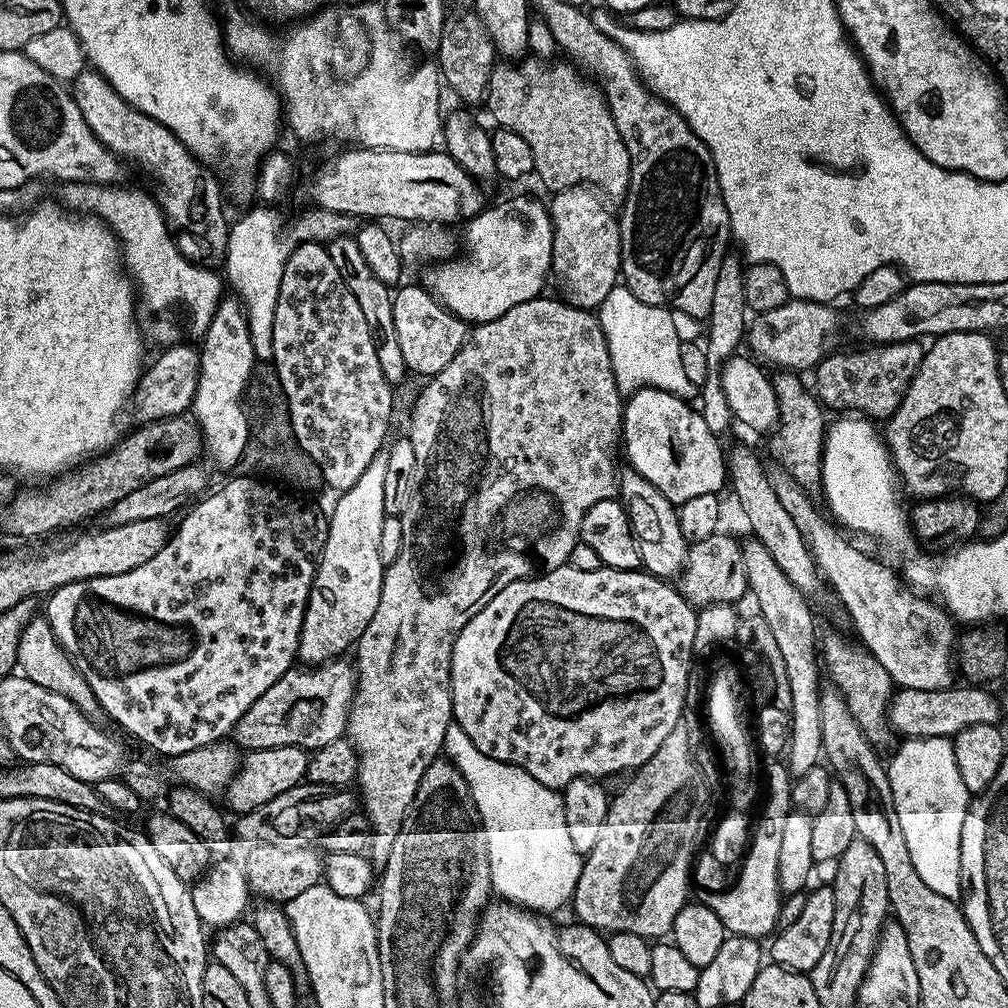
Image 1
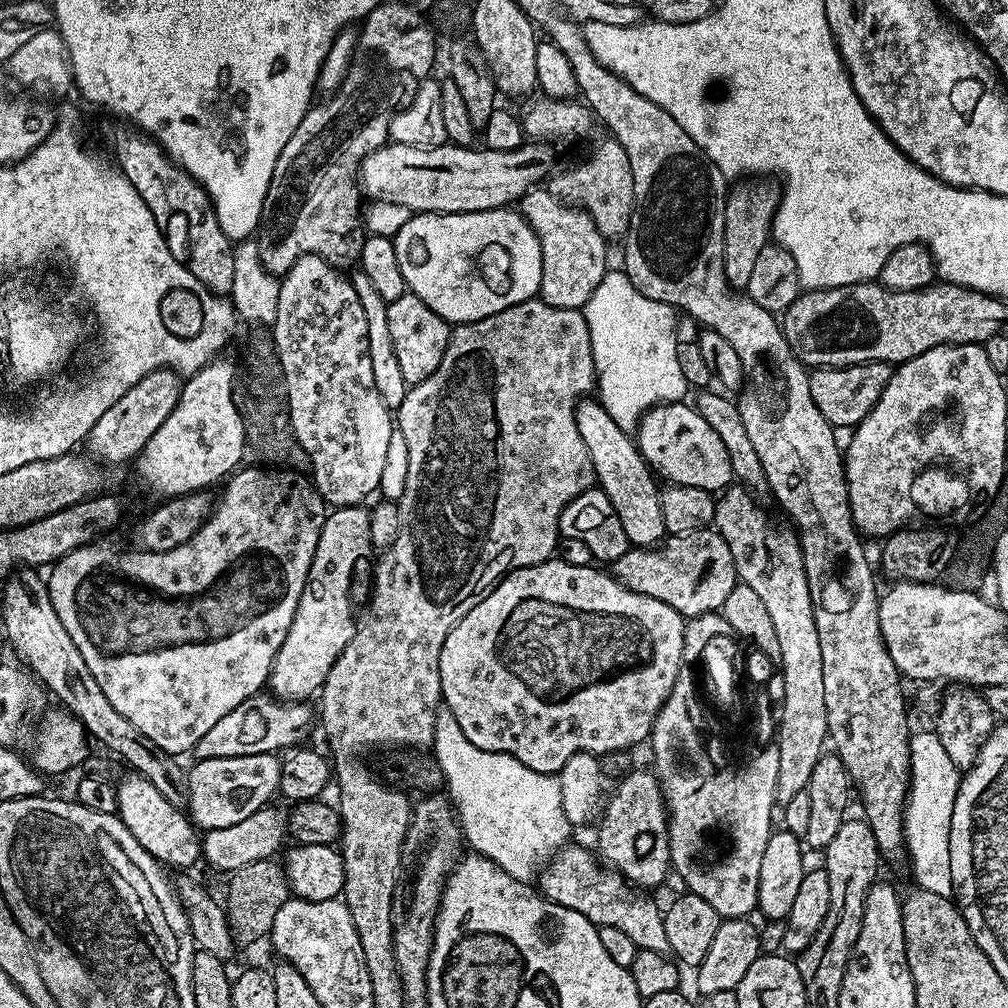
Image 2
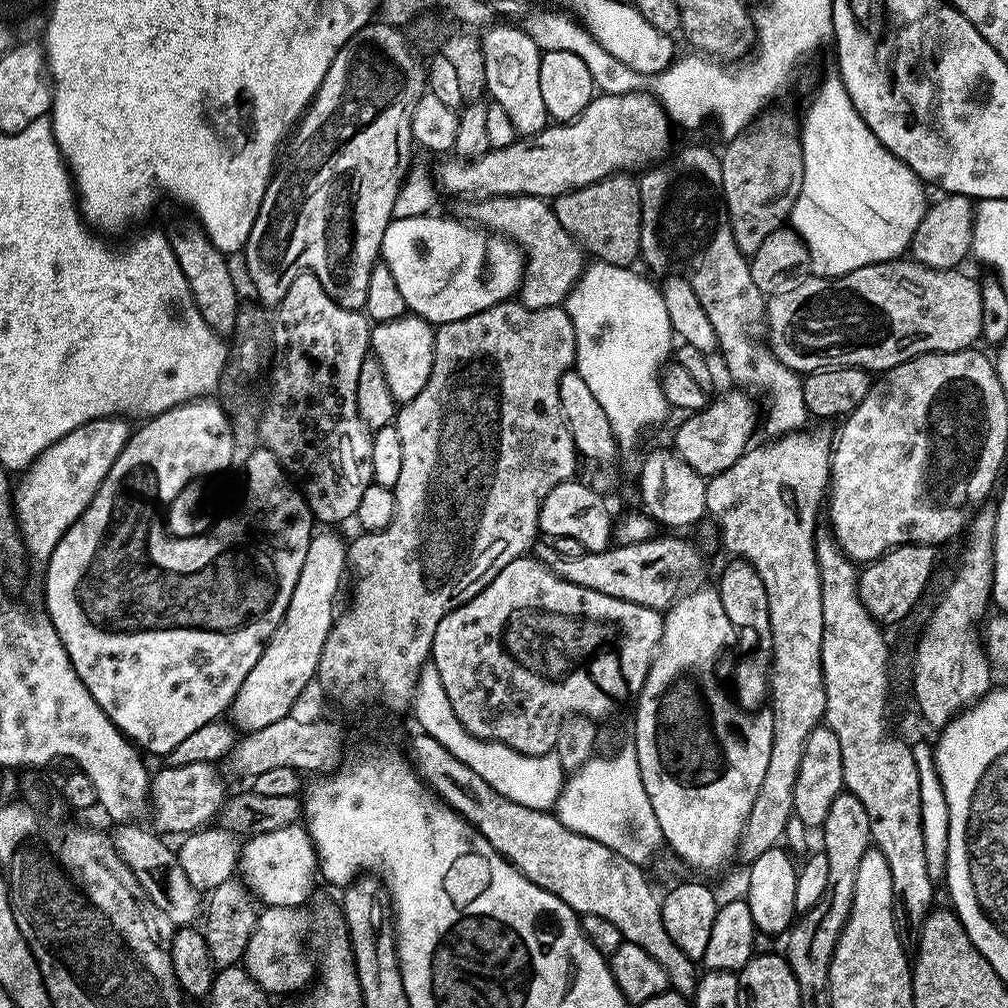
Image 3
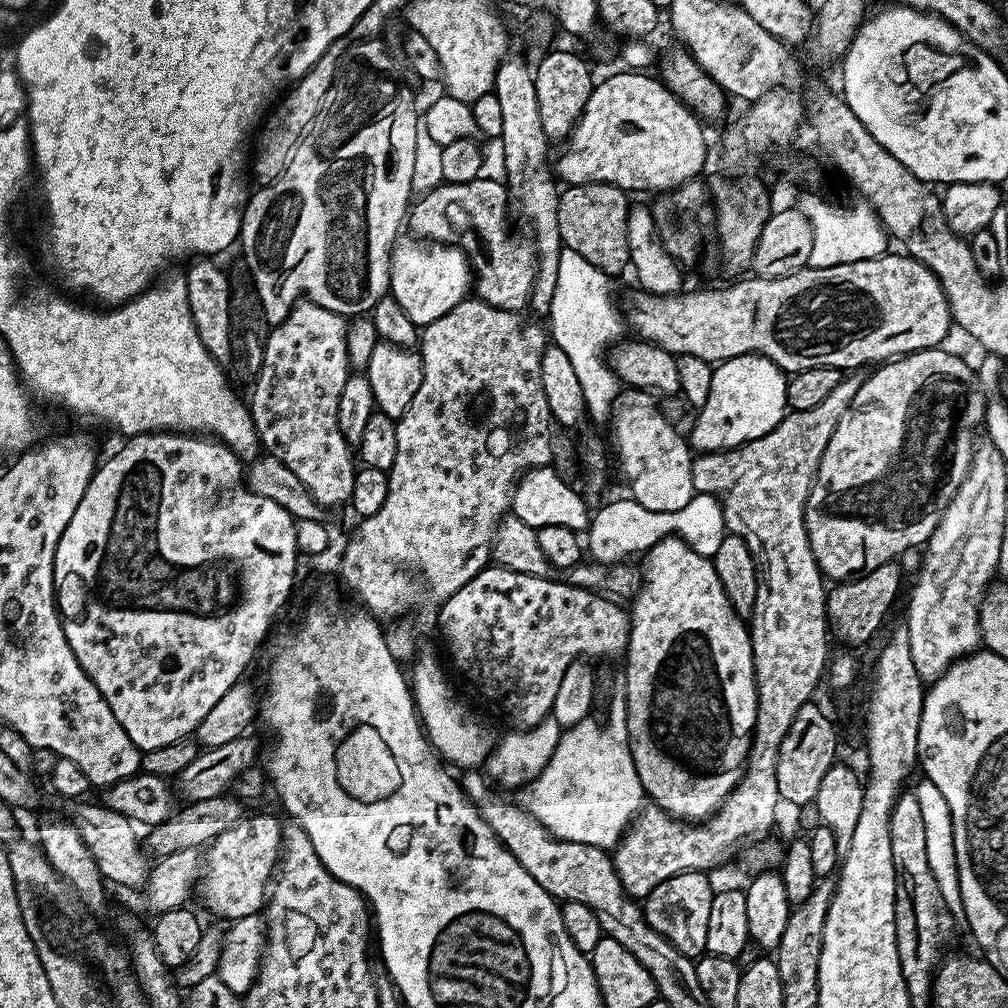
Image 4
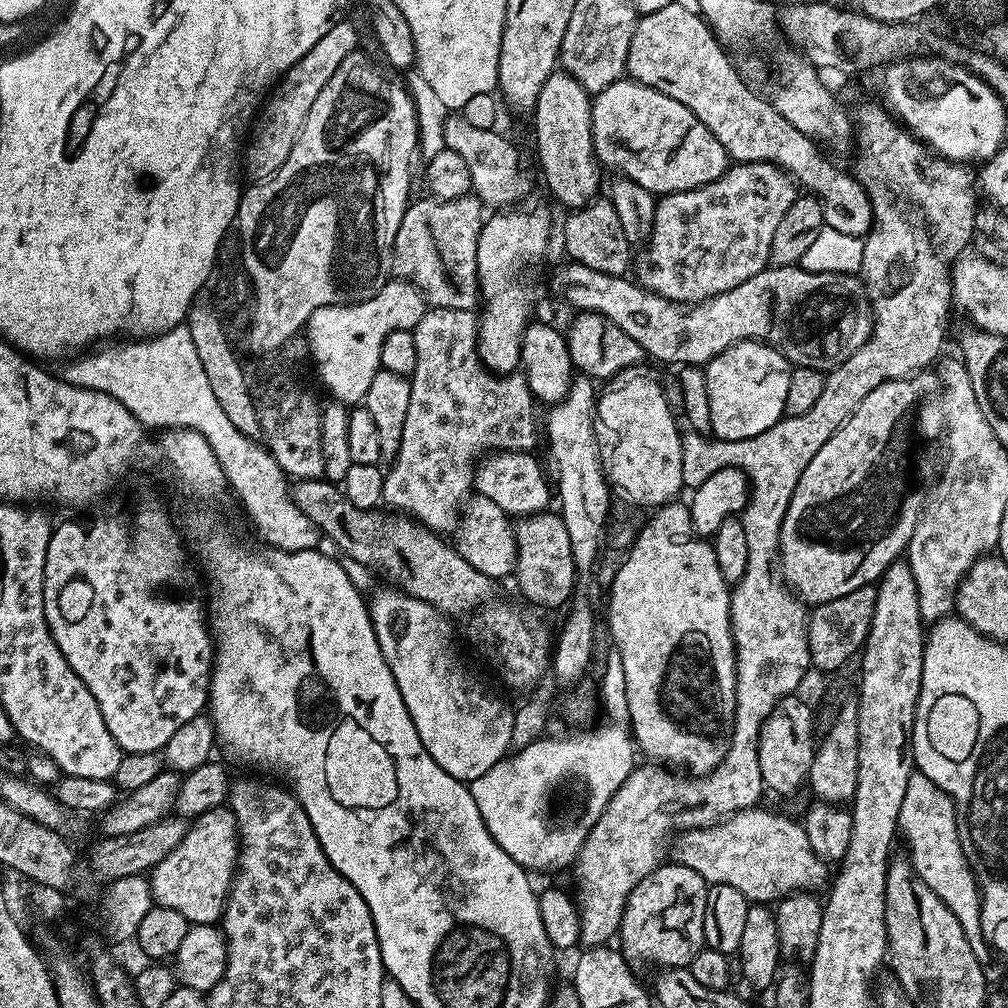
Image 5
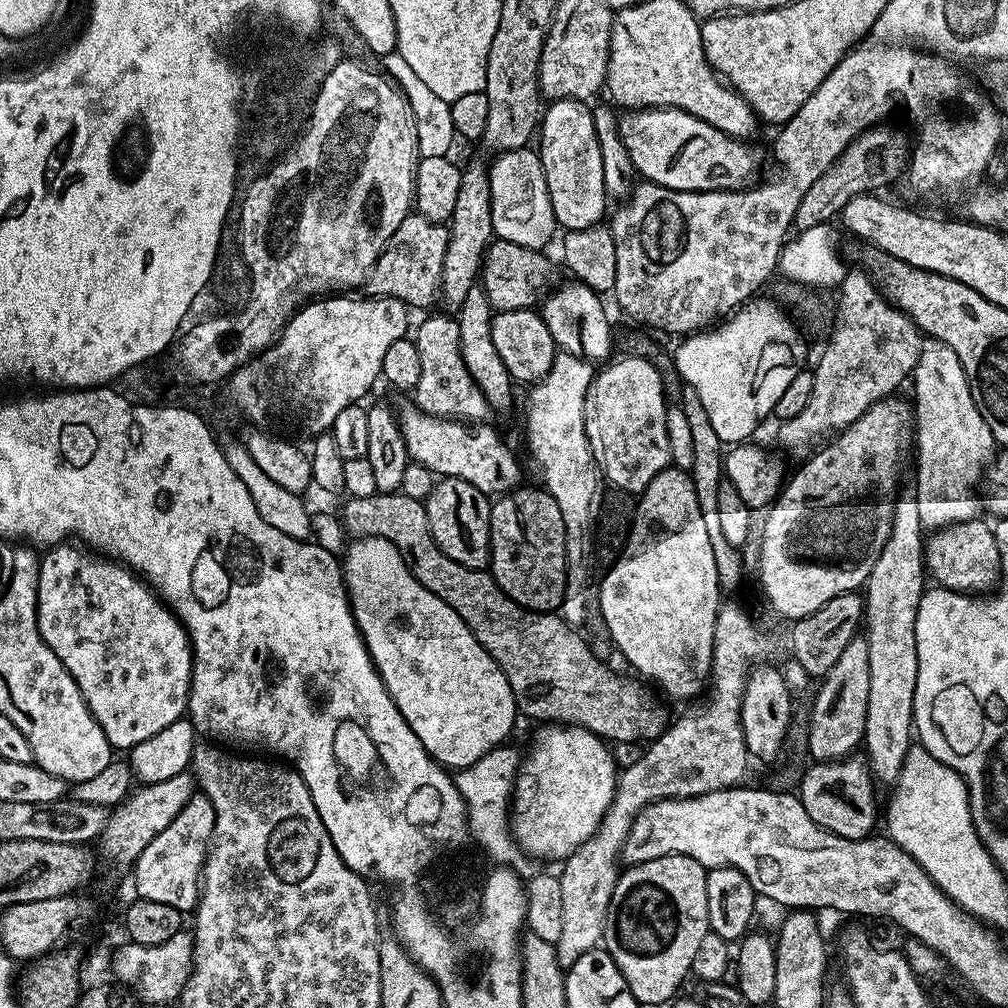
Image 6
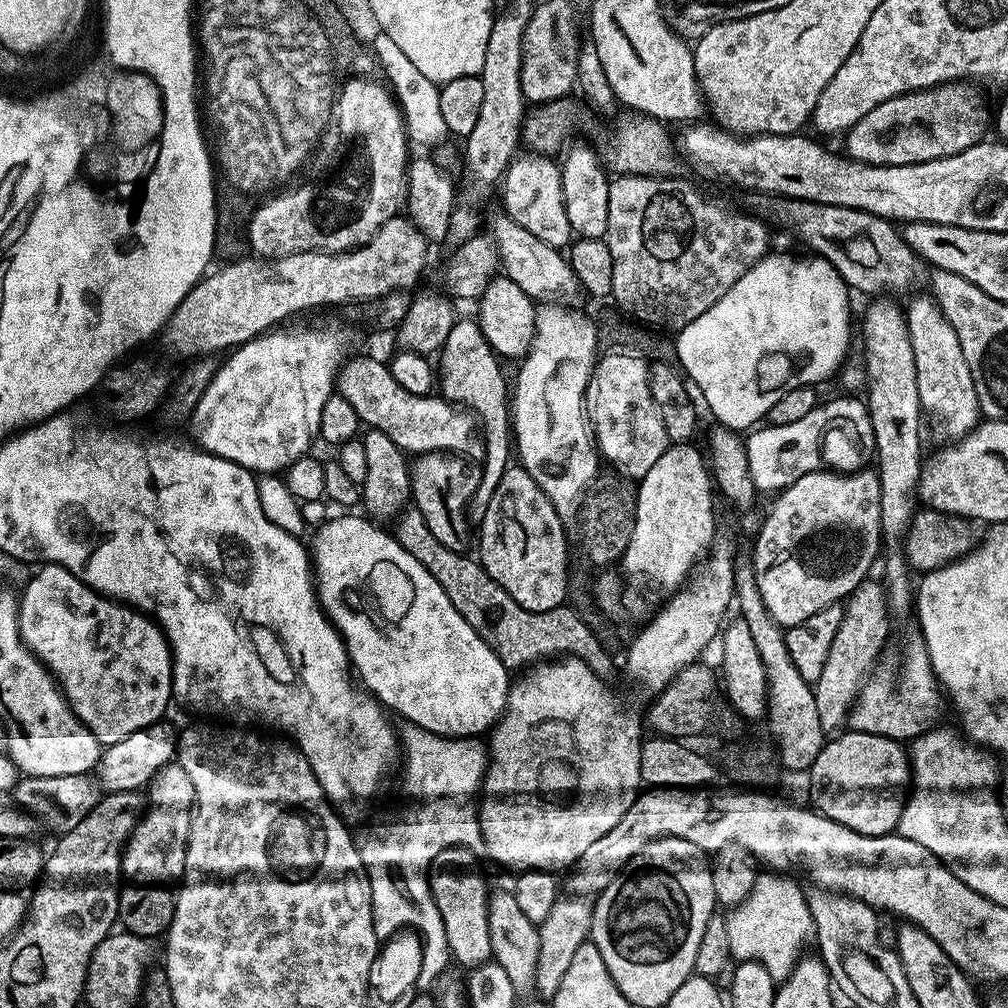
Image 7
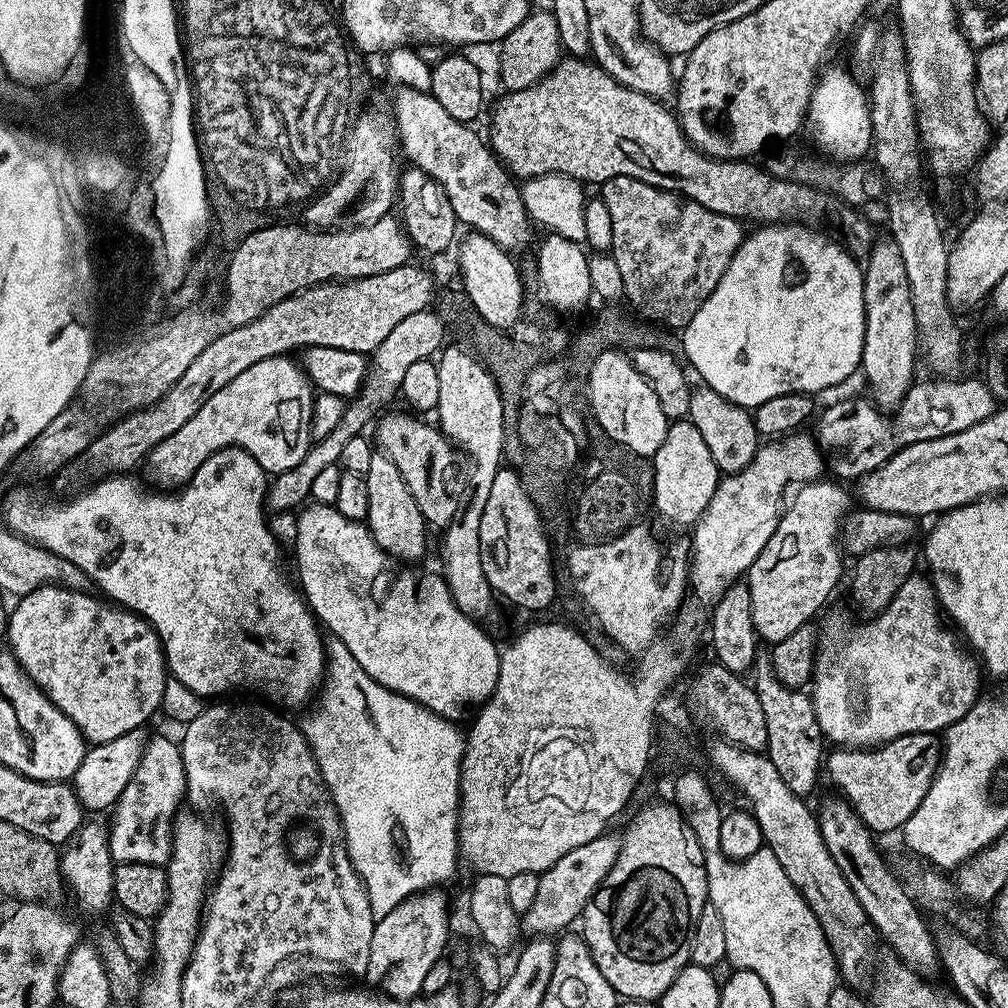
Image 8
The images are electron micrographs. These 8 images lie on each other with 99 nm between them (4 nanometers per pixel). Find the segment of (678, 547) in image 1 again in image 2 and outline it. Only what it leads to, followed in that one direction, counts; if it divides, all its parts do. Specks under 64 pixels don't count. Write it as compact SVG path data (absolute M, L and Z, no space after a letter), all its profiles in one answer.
M592 398L581 399L576 406L576 425L578 434L582 434L582 442L586 442L586 450L592 459L592 465L596 471L596 484L606 494L606 498L610 498L622 526L626 530L629 545L637 548L651 548L659 545L665 539L666 529L660 505L661 489L656 488L657 477L648 467L648 461L640 452L637 441L629 433L624 432L622 426L618 426L618 422L614 422L614 418L610 418L610 414L604 409L603 404L595 399L592 399L593 401L588 399Z

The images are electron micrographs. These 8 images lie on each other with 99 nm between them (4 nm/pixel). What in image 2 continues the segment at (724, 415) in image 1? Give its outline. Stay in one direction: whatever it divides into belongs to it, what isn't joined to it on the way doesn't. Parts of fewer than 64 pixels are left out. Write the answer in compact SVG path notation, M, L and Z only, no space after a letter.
M758 182L749 189L733 189L728 196L724 208L726 222L724 223L724 272L729 285L736 290L747 289L750 274L754 274L754 262L768 246L772 235L772 222L779 208L781 189L772 182Z

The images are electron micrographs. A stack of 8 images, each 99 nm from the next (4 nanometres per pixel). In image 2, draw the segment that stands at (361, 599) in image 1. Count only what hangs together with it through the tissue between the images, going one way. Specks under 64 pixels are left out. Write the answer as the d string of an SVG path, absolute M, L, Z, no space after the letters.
M353 506L337 508L325 515L322 534L318 538L318 546L310 562L308 580L304 583L304 589L298 598L298 606L294 610L294 622L290 622L286 642L282 642L272 663L272 672L268 675L267 687L271 695L289 702L311 701L323 688L326 674L330 674L330 666L338 662L338 654L346 650L346 642L354 638L358 620L357 617L352 617L352 571L367 552L373 551L368 513L367 507Z

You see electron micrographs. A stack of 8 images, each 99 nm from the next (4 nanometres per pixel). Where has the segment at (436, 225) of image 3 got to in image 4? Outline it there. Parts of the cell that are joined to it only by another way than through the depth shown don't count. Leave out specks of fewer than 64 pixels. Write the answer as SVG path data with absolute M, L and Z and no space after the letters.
M401 239L392 249L391 299L406 310L410 322L423 326L442 318L470 292L470 261L459 247L447 242Z

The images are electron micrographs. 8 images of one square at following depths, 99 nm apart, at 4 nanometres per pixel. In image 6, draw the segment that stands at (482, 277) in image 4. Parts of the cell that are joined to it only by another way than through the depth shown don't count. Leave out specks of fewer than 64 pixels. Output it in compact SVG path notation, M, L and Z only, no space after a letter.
M409 214L398 230L394 230L383 254L369 272L367 295L398 298L412 310L428 308L435 300L437 302L441 295L440 279L443 259L446 258L448 231L444 224L435 224L419 214Z

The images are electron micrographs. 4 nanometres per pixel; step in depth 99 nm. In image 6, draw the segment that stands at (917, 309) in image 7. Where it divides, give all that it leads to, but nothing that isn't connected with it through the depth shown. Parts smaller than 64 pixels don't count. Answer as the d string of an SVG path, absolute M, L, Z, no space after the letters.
M925 339L920 346L918 362L910 377L910 385L916 391L914 399L914 441L916 440L916 489L914 495L918 502L918 518L926 530L944 530L949 526L964 524L981 515L982 500L976 497L976 483L981 483L998 445L992 436L990 426L982 418L974 398L970 394L970 386L966 374L962 370L962 362L958 362L958 354L950 350L941 340Z

